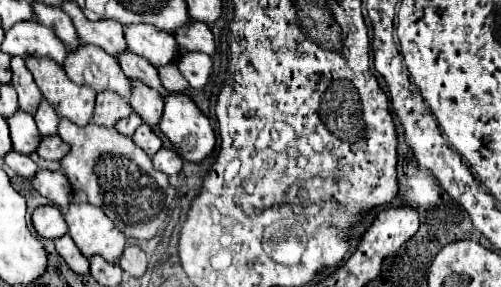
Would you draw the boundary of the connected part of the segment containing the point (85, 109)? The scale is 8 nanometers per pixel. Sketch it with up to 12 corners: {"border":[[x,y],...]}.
{"border":[[26,57],[44,99],[60,117],[90,123],[94,89],[72,83],[62,65]]}

